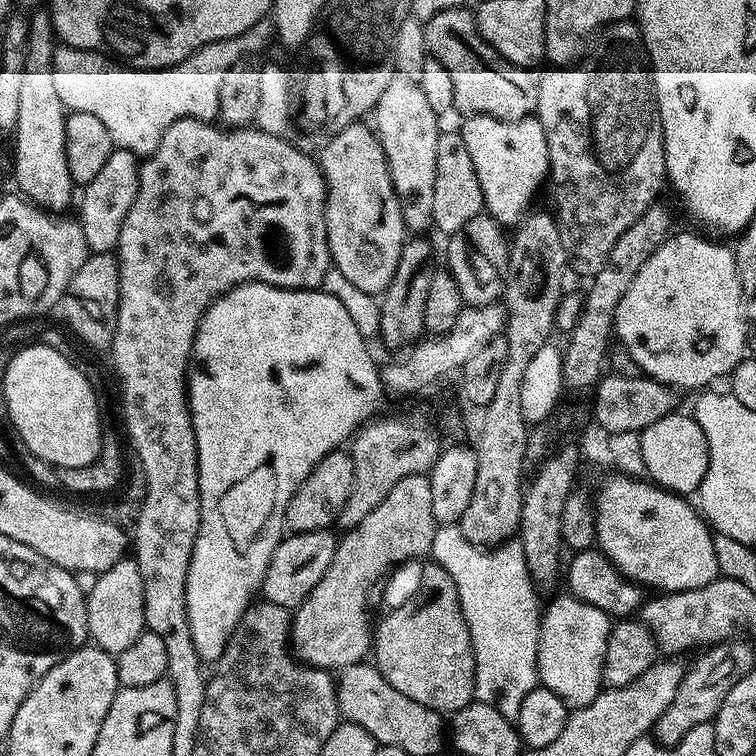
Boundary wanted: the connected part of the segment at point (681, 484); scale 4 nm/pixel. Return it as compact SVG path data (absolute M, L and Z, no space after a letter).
M675 412L664 415L640 433L646 474L660 487L679 495L695 493L709 466L709 443L695 417Z

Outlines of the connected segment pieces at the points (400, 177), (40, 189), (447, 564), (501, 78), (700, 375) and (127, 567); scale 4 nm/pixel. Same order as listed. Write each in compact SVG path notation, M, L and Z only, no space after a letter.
M396 78L374 109L374 131L380 137L380 145L386 154L388 173L398 194L398 206L402 210L404 227L409 233L424 234L433 227L434 214L434 162L438 158L438 138L442 131L438 114L430 110L426 94L412 78Z
M36 10L27 17L28 47L24 53L24 69L18 97L18 122L14 129L16 148L14 144L14 172L16 168L16 184L19 195L32 201L45 212L64 214L69 211L68 203L73 203L74 185L70 178L70 170L66 166L66 109L62 98L58 98L58 82L56 72L52 68L52 55L56 53L58 41L56 32L52 29L52 14L47 10Z
M452 522L445 526L437 527L434 534L434 542L430 553L431 559L438 566L442 566L442 570L446 570L450 574L450 578L454 578L454 586L458 590L458 598L462 606L462 614L466 618L466 626L470 630L470 638L472 639L472 649L476 655L476 695L475 699L482 704L493 704L498 710L498 714L502 714L507 720L515 721L518 710L522 710L522 698L526 698L526 694L530 694L530 690L538 687L538 677L536 674L536 659L538 658L538 638L540 637L540 617L542 615L542 600L538 595L538 589L533 584L530 574L526 570L526 558L522 554L522 546L519 539L513 538L506 544L499 544L496 548L479 548L470 542L466 542L466 538L462 534L459 523Z
M467 7L442 10L424 24L424 37L431 59L446 66L454 85L453 109L469 116L493 116L499 120L521 120L536 110L536 82L527 68L510 63L490 46L476 29L476 18Z
M684 232L681 236L676 236L676 234L669 235L667 240L663 244L658 245L657 249L646 258L646 262L642 266L642 270L638 270L634 282L630 282L630 290L626 290L626 294L616 311L614 332L618 337L619 343L628 348L630 354L633 355L634 361L637 362L643 375L649 376L651 380L667 384L673 390L681 390L680 388L696 388L695 390L700 390L705 386L711 385L708 383L711 380L718 379L719 376L727 377L732 369L746 356L746 321L742 307L740 275L736 265L735 251L729 245L727 248L724 244L715 244L714 241L707 240L704 236L695 236L692 232Z
M135 559L119 560L110 570L99 573L94 589L86 596L85 604L91 641L113 656L126 650L146 628L144 583Z

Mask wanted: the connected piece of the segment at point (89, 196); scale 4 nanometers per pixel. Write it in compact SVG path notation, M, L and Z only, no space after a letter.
M116 148L110 154L110 159L106 162L106 166L102 166L101 172L99 172L96 177L94 177L94 182L90 182L89 184L83 185L82 191L84 192L81 194L79 193L78 196L78 204L80 200L80 213L78 213L78 219L80 225L82 226L82 234L86 234L86 242L88 243L88 250L89 253L93 252L112 252L113 249L116 247L116 243L118 242L118 234L122 230L122 222L126 222L126 214L130 214L130 206L134 202L134 198L138 194L138 174L140 173L140 165L141 161L138 159L137 156L133 154L133 152L127 152L124 148Z

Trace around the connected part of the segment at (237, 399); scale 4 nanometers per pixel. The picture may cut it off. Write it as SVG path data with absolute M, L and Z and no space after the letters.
M240 284L231 288L225 296L220 296L209 306L200 320L196 331L196 341L192 347L192 362L188 373L188 408L192 411L192 425L196 435L198 450L198 470L200 471L200 525L198 538L194 542L194 554L190 562L190 570L186 578L186 610L190 622L190 634L194 638L194 646L198 650L201 661L215 662L226 650L226 642L230 634L238 626L242 614L253 603L252 596L261 591L266 566L270 566L270 558L278 546L278 542L286 535L284 515L286 502L302 486L306 474L326 458L326 454L337 451L343 442L351 441L354 433L365 422L377 415L380 403L386 397L386 389L381 369L376 368L376 360L368 349L369 341L354 326L350 314L329 292L309 290L307 288L275 288L269 284Z

